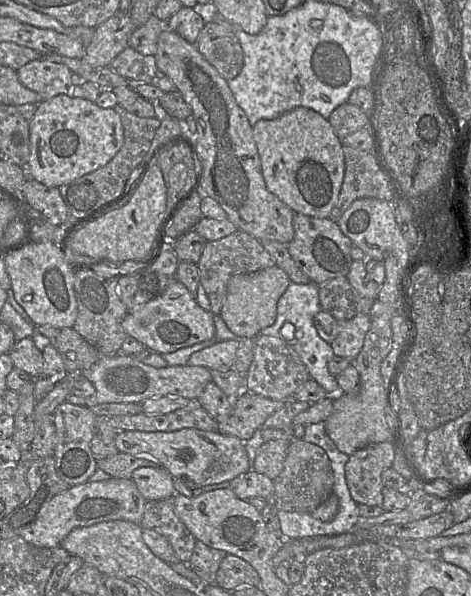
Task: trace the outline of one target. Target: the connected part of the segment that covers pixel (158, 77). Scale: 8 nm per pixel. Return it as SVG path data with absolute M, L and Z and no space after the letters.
M130 46L119 53L110 66L127 79L154 85L165 93L177 90L172 80L158 68L155 56L142 55Z

